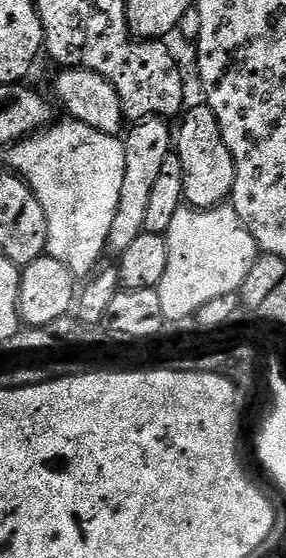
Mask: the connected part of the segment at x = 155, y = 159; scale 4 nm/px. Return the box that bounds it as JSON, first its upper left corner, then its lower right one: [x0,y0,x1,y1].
[108,118,172,256]

